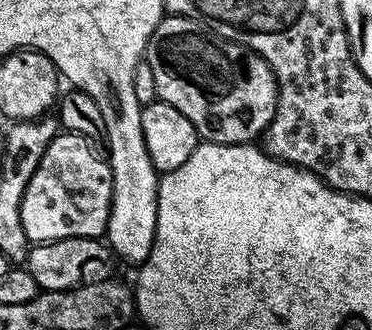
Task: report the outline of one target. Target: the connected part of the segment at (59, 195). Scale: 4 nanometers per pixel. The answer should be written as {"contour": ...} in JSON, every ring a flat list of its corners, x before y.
{"contour":[[58,133,52,138,46,153,42,153,42,161,38,161,38,169,34,177,30,177,30,185,26,185,26,193,22,197,22,229,26,229,29,244,74,237,100,239,107,232,108,218,112,212,112,170,107,158,96,151,99,150,93,144,77,135]]}

